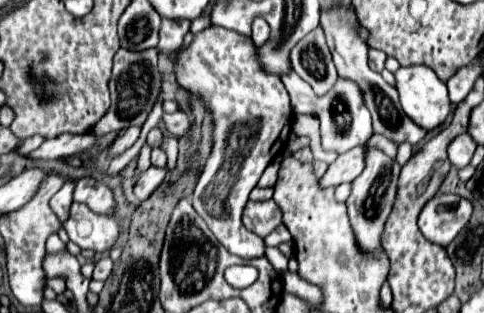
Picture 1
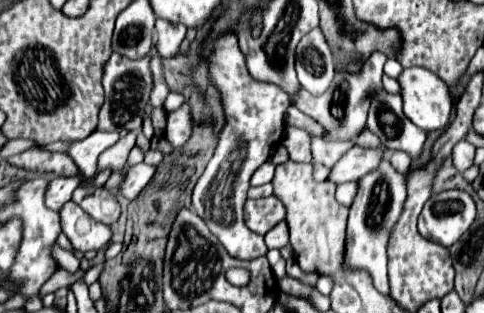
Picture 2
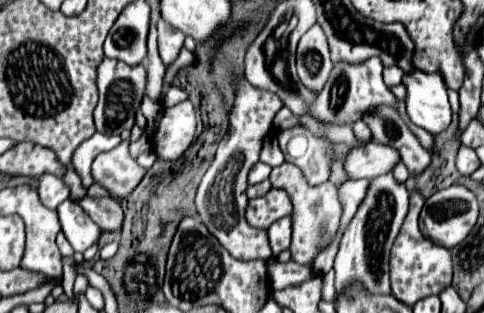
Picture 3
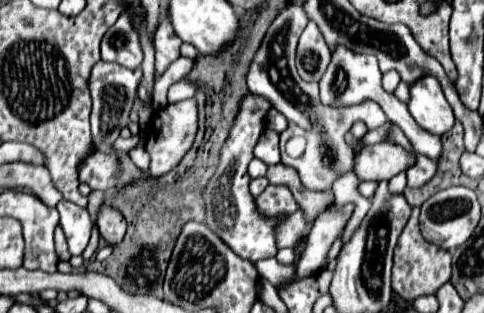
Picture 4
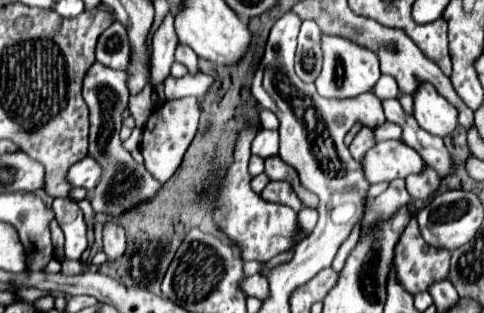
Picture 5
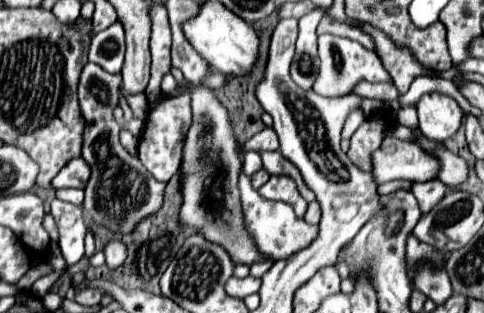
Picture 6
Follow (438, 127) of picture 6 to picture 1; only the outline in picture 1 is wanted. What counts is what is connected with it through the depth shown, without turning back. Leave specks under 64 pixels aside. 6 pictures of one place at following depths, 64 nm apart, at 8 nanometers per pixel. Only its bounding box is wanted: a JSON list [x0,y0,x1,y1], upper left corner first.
[394,66,450,130]

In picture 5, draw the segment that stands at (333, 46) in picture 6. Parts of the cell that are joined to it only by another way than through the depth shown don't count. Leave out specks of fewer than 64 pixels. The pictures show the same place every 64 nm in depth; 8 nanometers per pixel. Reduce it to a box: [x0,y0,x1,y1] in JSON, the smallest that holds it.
[314,36,382,98]

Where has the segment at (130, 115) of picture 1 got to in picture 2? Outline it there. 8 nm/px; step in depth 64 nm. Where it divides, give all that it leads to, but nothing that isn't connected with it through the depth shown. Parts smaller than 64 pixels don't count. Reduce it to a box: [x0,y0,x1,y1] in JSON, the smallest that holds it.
[98,54,152,132]

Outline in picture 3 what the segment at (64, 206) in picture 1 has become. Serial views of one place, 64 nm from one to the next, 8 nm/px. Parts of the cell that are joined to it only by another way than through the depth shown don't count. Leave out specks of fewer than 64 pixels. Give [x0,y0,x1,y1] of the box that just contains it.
[34,174,68,210]

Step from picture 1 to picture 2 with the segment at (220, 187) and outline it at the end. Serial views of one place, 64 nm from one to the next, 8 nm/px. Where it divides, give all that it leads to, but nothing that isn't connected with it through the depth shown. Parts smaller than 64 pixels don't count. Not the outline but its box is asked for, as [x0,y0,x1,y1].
[198,36,290,260]

